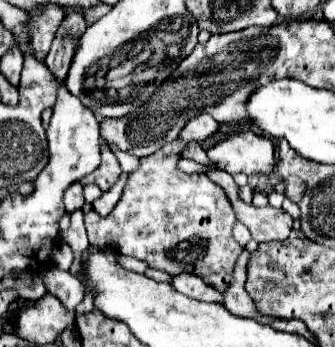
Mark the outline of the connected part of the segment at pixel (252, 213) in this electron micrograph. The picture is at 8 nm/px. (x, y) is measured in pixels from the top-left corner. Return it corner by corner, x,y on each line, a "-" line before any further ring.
218,172
214,176
214,182
226,190
226,194
234,206
236,220
242,222
250,230
250,234
256,242
272,242
272,240
288,238
288,234
292,230
292,222
294,222
288,212
284,212
282,208
272,208
272,206
254,208
250,204
244,204
236,194
236,184
234,184
232,176
226,172

